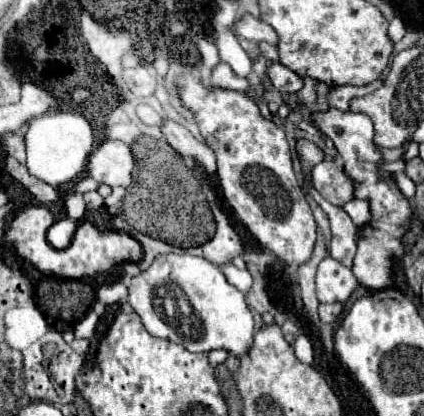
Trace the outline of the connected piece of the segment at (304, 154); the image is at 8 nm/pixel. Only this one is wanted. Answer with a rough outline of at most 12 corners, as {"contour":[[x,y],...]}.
{"contour":[[297,140],[297,154],[309,180],[323,150],[309,140]]}

